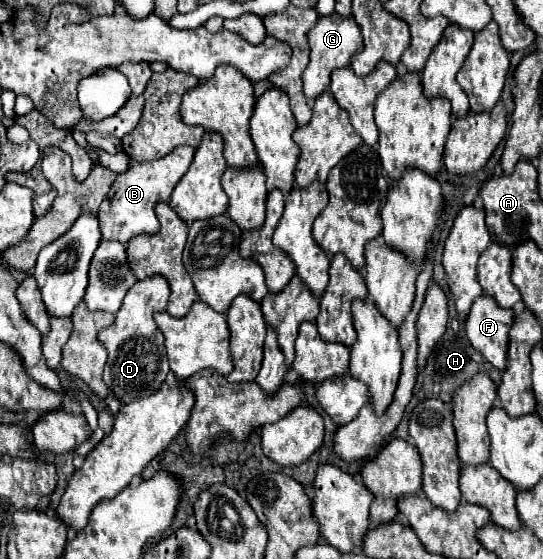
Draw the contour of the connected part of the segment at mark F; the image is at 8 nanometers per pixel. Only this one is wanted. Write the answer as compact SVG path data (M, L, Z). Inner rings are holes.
M479 296L467 316L467 338L469 342L499 370L507 368L507 350L509 350L509 330L515 324L515 312L505 310L491 296Z

